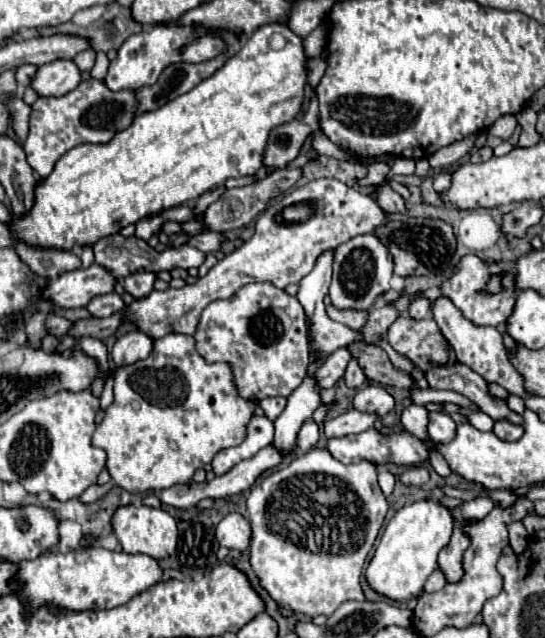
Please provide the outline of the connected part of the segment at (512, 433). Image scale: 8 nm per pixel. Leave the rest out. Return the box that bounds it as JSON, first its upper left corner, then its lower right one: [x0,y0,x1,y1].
[493,421,523,441]

